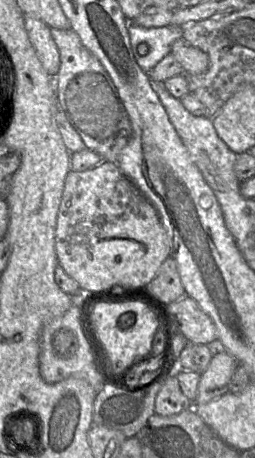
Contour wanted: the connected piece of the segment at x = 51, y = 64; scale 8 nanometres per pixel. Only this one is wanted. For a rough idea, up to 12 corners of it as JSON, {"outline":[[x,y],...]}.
{"outline":[[25,16],[25,29],[45,71],[55,77],[60,54],[51,28]]}

